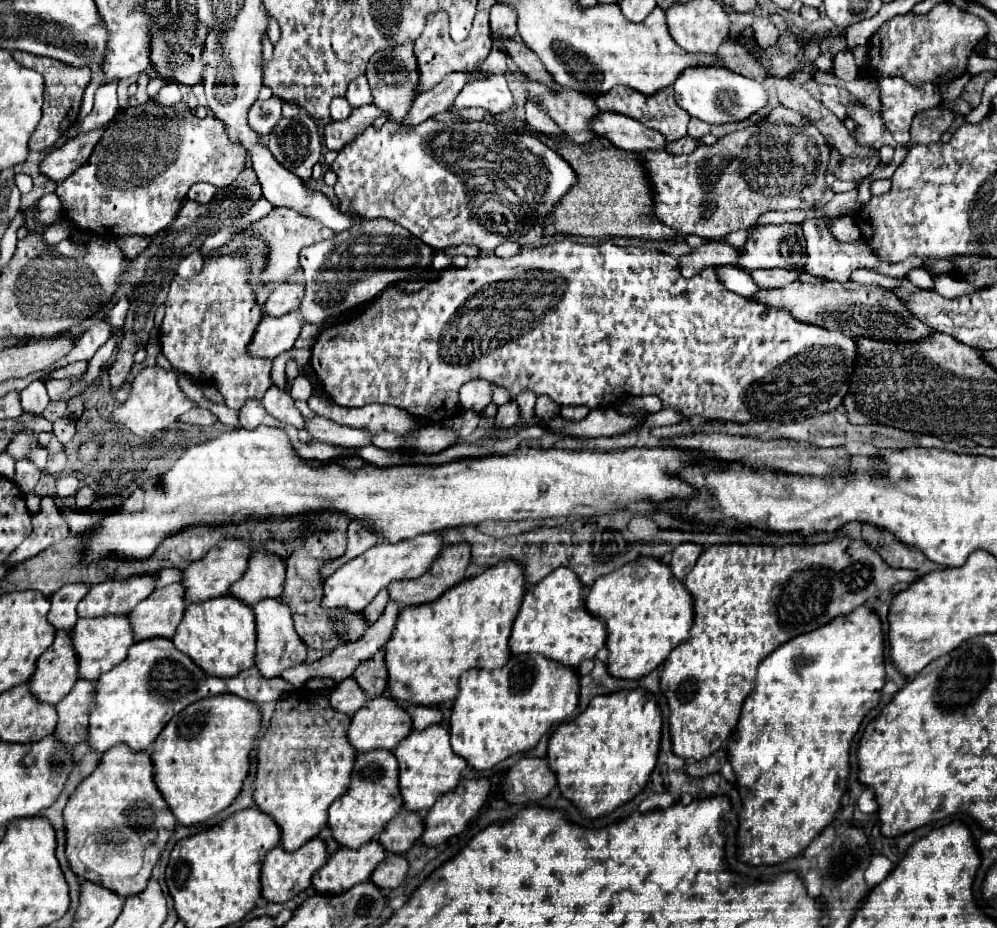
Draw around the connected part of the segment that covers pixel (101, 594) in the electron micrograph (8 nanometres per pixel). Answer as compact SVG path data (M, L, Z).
M158 572L130 576L122 582L114 580L100 582L98 586L92 586L90 592L80 600L78 616L96 618L106 614L130 614L134 606L138 606L154 592L156 582L158 582Z

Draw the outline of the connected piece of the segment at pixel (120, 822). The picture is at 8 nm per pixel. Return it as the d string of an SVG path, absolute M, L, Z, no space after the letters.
M126 744L114 746L100 758L96 770L86 780L82 780L82 784L70 796L64 808L66 856L72 870L80 878L102 884L122 896L132 896L146 888L152 868L160 860L160 854L176 828L176 818L156 788L152 770L154 764L148 752L134 752Z

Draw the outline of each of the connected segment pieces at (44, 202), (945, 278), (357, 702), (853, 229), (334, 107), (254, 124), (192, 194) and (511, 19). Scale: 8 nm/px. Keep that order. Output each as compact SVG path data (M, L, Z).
M46 194L44 198L40 198L36 208L38 208L38 216L36 216L38 224L54 224L62 220L62 214L64 214L62 200L56 194Z
M938 274L938 276L934 276L934 292L942 294L946 298L956 298L962 294L972 294L972 292L976 292L976 288L950 274Z
M346 678L340 686L336 686L330 694L330 704L336 710L342 710L344 714L352 716L360 710L360 706L364 706L368 700L368 696L364 694L364 690L358 686L358 682L354 682L354 678Z
M838 216L838 218L834 218L834 222L832 222L832 234L840 242L856 242L856 240L862 238L862 234L858 232L858 224L850 216Z
M334 98L334 102L330 104L330 118L332 120L346 120L350 116L352 108L348 106L346 98Z
M270 98L266 102L256 100L254 106L248 110L248 124L254 132L258 132L258 136L268 136L274 126L280 122L282 118L282 98Z
M194 184L188 192L188 198L194 200L194 202L210 202L212 196L216 194L216 188L210 186L210 184Z
M494 4L490 12L490 26L492 34L502 38L514 38L516 36L516 12L508 8L506 4Z

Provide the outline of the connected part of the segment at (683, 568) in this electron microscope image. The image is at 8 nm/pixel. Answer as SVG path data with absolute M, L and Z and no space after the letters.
M682 542L674 548L670 566L672 566L672 572L678 580L686 578L686 574L694 568L694 564L696 564L698 556L702 554L702 550L704 550L704 546L696 544L696 542Z

